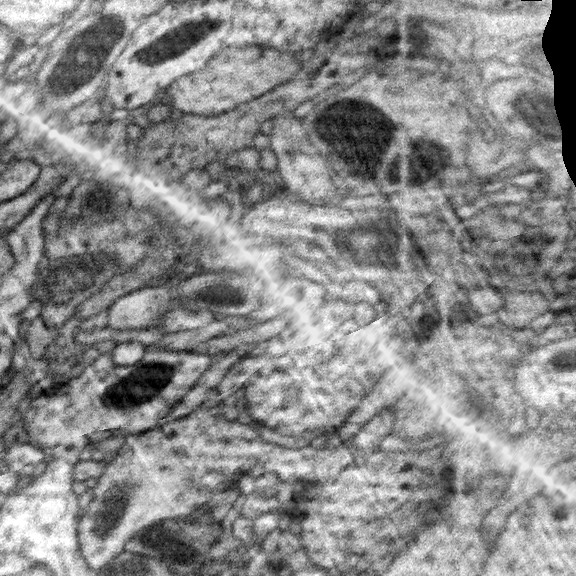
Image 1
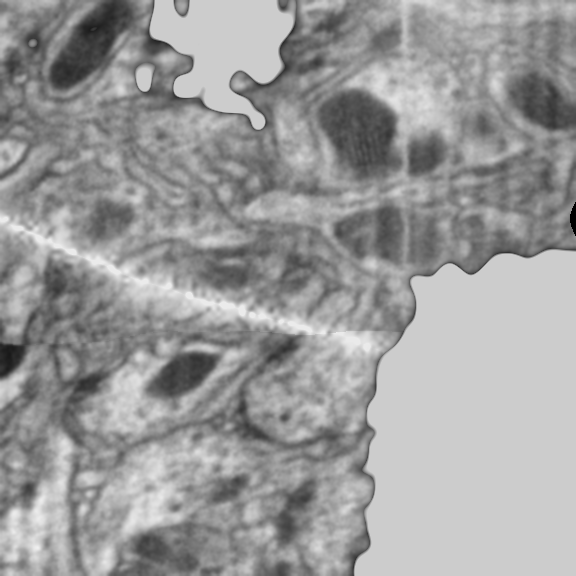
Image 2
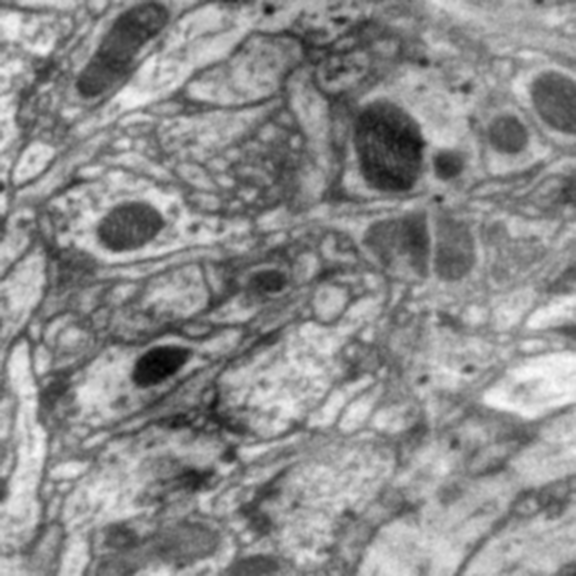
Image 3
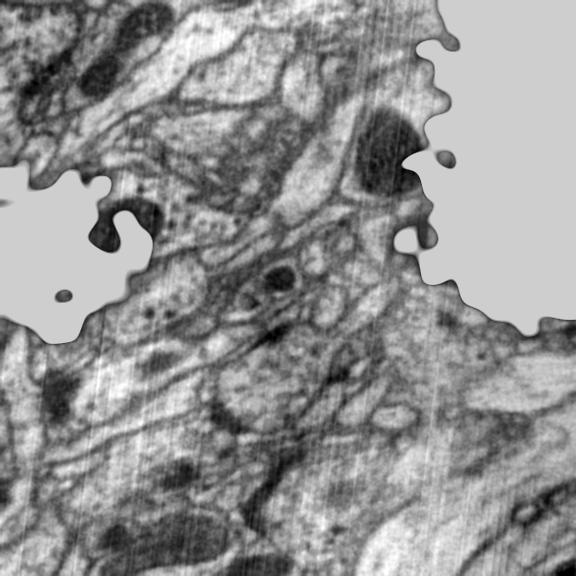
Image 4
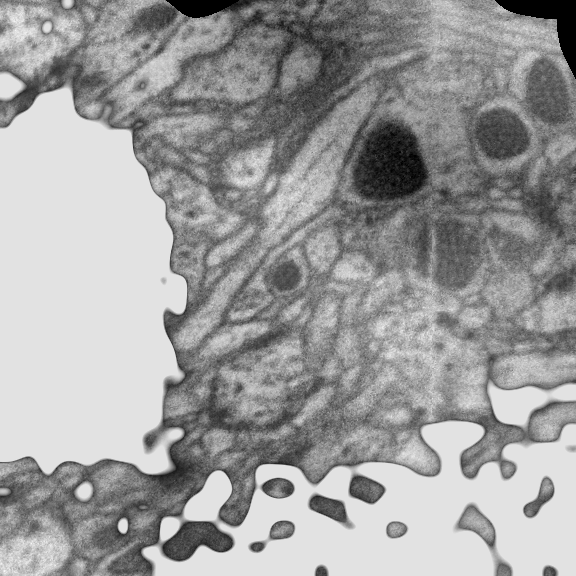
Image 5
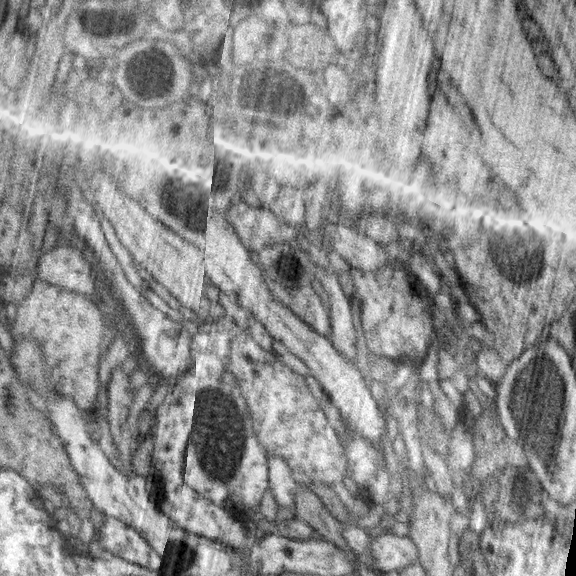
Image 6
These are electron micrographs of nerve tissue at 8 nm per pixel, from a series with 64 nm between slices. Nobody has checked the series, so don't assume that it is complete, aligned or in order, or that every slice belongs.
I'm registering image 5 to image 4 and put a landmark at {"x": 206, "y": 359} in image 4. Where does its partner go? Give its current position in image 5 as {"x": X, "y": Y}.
{"x": 206, "y": 359}

